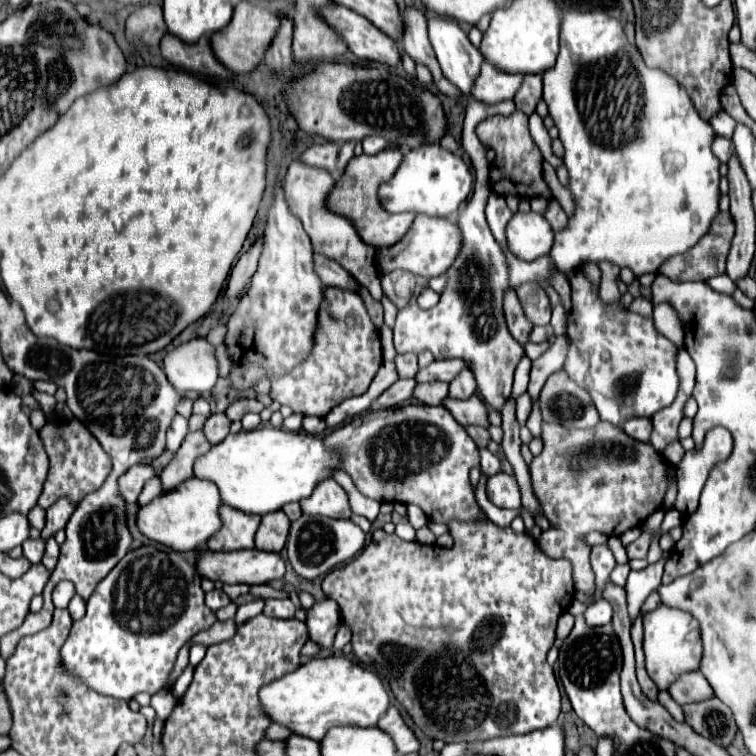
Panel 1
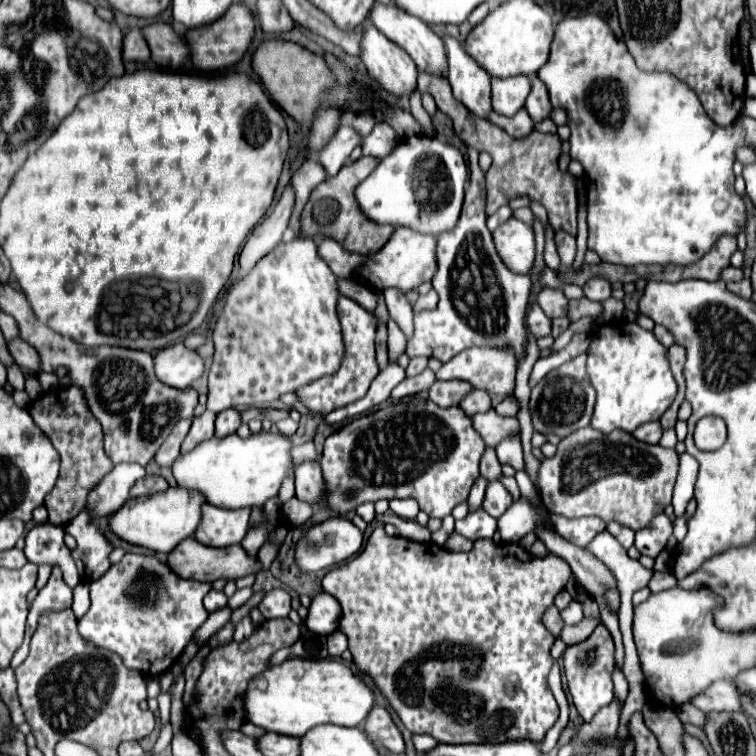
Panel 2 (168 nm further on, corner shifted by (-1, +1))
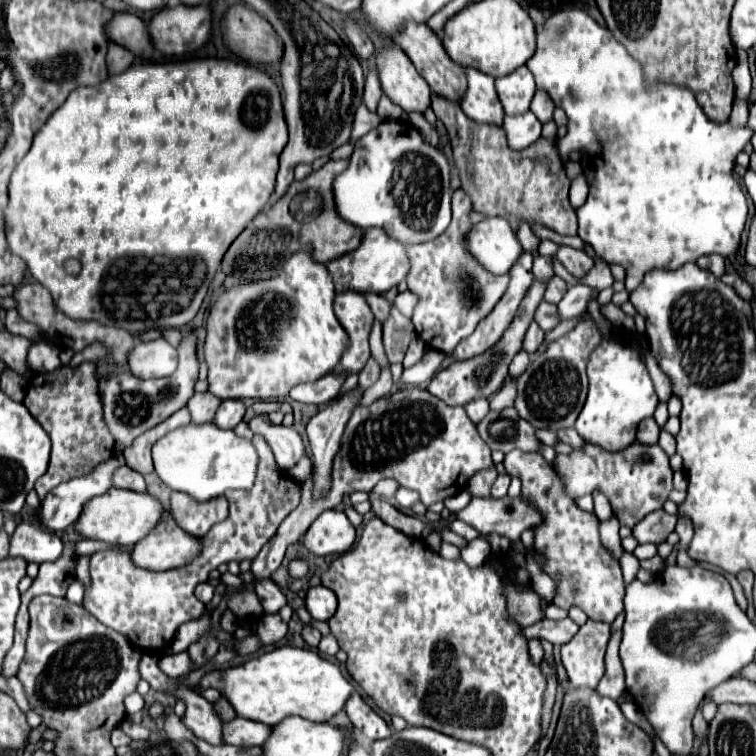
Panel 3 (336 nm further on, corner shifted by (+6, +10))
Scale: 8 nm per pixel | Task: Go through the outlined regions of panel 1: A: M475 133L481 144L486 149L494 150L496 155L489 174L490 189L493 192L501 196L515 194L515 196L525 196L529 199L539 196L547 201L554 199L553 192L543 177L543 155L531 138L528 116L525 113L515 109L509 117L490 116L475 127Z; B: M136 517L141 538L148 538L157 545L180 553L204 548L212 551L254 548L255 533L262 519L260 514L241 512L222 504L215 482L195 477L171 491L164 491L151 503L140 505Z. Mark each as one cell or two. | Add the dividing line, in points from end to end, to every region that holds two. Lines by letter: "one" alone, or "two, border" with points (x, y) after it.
A: one
B: two, border (221, 503), (218, 506), (218, 516), (221, 525), (206, 541), (205, 547)

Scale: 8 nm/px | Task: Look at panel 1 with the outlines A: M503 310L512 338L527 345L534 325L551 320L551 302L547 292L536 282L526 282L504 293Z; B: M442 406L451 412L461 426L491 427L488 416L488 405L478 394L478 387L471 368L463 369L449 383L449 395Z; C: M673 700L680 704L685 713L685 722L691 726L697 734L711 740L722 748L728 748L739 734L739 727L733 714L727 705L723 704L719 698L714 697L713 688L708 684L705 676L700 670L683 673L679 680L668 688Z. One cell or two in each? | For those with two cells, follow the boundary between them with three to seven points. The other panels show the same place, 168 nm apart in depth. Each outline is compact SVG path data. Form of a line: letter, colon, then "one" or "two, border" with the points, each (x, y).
A: two, border (516, 289), (515, 292), (523, 314), (533, 325)
B: two, border (477, 394), (463, 399), (448, 396)
C: two, border (713, 697), (710, 696), (707, 699), (696, 700), (681, 706)

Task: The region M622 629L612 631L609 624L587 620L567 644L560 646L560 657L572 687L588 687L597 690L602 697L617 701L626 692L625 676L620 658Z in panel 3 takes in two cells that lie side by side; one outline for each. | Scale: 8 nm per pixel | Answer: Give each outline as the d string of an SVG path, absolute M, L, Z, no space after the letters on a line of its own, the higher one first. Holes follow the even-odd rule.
M587 620L567 644L560 646L560 657L572 687L596 689L606 667L604 658L612 628L605 622Z
M622 629L612 631L604 658L606 670L596 686L600 696L615 699L616 701L626 692L625 676L619 653L621 642Z

